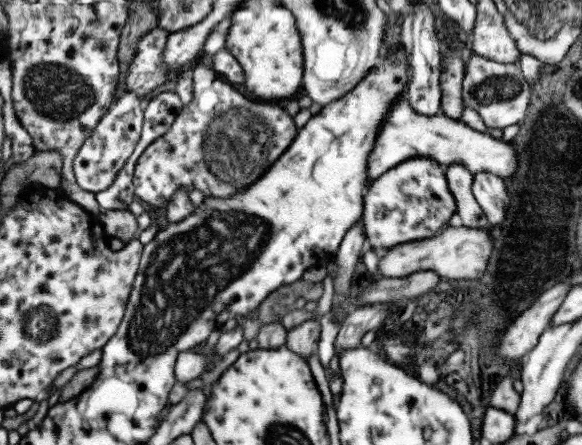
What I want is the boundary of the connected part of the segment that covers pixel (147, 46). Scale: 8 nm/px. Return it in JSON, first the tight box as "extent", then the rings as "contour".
{"extent":[125,26,178,100],"contour":[[[156,26],[136,43],[125,78],[125,90],[137,94],[139,100],[156,86],[167,83],[178,74],[178,70],[169,70],[162,62],[162,51],[168,33],[170,32]]]}

